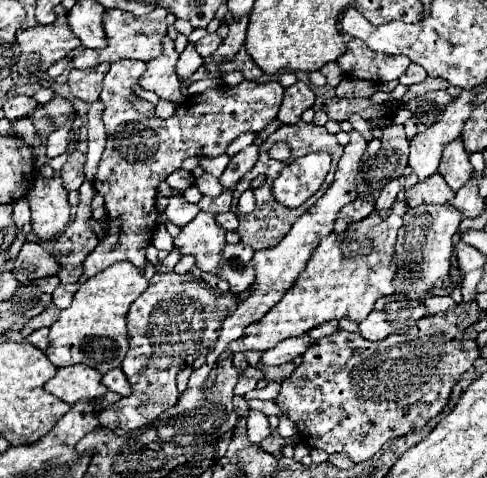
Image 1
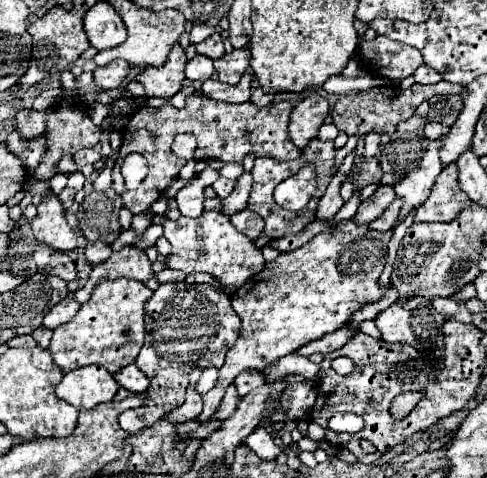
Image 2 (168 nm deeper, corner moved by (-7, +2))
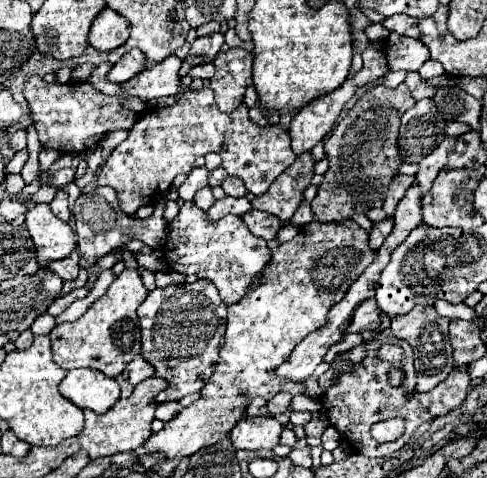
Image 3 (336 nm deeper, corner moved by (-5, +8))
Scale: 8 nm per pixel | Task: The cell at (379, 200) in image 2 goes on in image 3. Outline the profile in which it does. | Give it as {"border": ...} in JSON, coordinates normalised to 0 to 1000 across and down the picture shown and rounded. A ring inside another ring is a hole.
{"border":[[[830,364],[809,368],[809,372],[801,377],[801,385],[797,385],[797,402],[793,402],[793,410],[789,410],[789,427],[784,427],[784,439],[789,439],[797,452],[809,448],[817,418],[830,410],[834,393],[838,393],[846,381],[850,381],[850,368],[830,368]]]}

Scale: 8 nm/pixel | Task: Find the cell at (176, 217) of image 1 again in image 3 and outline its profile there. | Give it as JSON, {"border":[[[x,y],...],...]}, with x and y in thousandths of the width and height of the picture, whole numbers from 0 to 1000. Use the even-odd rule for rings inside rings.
{"border":[[[411,347],[411,351],[398,351],[386,372],[378,377],[378,385],[366,393],[366,410],[374,423],[394,423],[398,418],[398,406],[415,393],[427,389],[427,356],[423,347]]]}

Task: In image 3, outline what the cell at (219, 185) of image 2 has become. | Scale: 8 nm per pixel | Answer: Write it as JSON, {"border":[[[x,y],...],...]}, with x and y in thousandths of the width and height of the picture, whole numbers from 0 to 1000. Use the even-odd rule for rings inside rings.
{"border":[[[468,368],[456,385],[456,397],[468,406],[468,410],[501,410],[509,397],[505,397],[505,389],[501,389],[501,381],[497,377],[489,377],[489,372],[480,372],[480,368]]]}

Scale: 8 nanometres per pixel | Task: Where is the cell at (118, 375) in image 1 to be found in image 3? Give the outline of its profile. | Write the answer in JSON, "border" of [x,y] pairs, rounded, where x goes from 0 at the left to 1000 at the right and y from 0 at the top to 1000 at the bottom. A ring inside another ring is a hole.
{"border":[[[279,745],[259,770],[255,770],[255,778],[251,778],[251,787],[255,787],[255,795],[263,795],[267,803],[287,803],[292,795],[300,795],[300,791],[312,791],[316,787],[316,778],[312,778],[316,770],[292,749],[292,745]]]}

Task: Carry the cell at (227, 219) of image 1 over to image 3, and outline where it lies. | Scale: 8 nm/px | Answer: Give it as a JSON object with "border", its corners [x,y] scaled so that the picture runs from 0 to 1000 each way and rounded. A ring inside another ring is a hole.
{"border":[[[526,435],[509,439],[509,444],[497,452],[497,460],[501,460],[501,469],[509,473],[509,481],[513,481],[522,494],[542,498],[546,506],[550,506],[550,502],[563,502],[567,490],[571,490],[571,481],[575,481],[575,473],[579,473],[579,469],[567,460],[567,452],[546,448],[546,444],[538,444],[538,439],[526,439]]]}

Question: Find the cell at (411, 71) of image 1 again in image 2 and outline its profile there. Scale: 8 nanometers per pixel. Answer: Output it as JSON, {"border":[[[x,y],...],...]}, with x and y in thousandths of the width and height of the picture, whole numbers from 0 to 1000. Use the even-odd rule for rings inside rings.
{"border":[[[867,134],[867,138],[850,151],[850,163],[854,163],[858,176],[899,176],[899,172],[908,167],[903,155],[899,155],[895,146],[887,146],[883,138],[875,138],[875,134]]]}

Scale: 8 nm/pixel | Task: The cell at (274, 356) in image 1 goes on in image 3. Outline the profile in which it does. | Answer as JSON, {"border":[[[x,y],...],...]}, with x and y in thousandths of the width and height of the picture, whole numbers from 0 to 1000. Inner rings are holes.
{"border":[[[768,623],[743,632],[731,644],[731,661],[723,665],[723,674],[715,678],[715,686],[702,695],[702,703],[715,699],[739,699],[747,690],[776,690],[780,686],[780,644],[772,636]]]}

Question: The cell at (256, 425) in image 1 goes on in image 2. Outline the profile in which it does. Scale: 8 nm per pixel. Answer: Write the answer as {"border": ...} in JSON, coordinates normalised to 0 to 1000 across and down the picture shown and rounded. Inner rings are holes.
{"border":[[[530,891],[517,908],[509,908],[509,916],[501,921],[501,929],[505,929],[517,946],[526,946],[534,958],[542,958],[542,962],[567,962],[571,950],[579,946],[579,937],[563,929],[559,912],[554,912],[554,908],[546,904],[546,895],[538,895],[538,891]]]}

